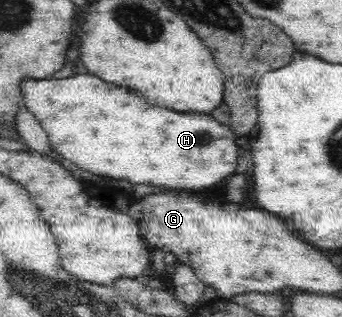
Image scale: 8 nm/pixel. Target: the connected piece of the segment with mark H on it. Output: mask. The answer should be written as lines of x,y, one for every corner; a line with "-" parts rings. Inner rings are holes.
72,75
61,79
27,79
20,85
25,108
29,110
47,132
48,140
57,154
75,163
79,169
95,175
127,179
133,185
155,185
199,191
215,185
231,175
237,167
235,135
230,127
203,113
175,113
169,109
153,107
129,89
107,85
95,75

